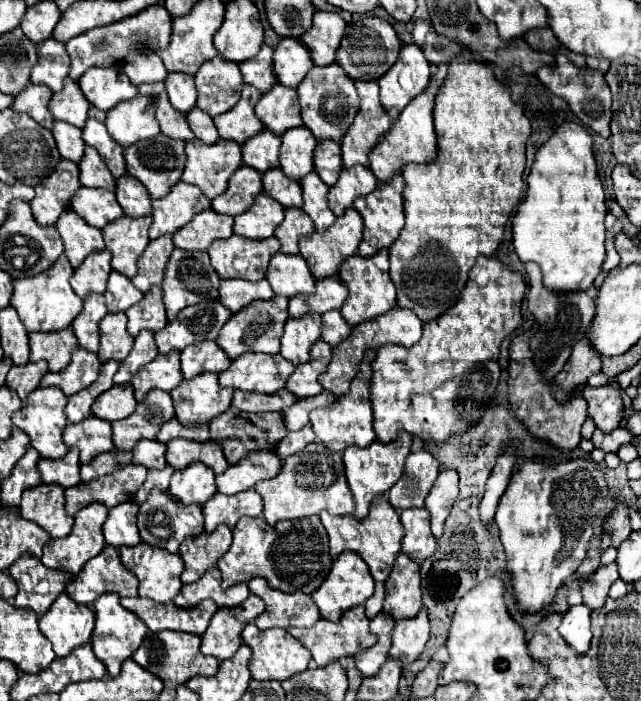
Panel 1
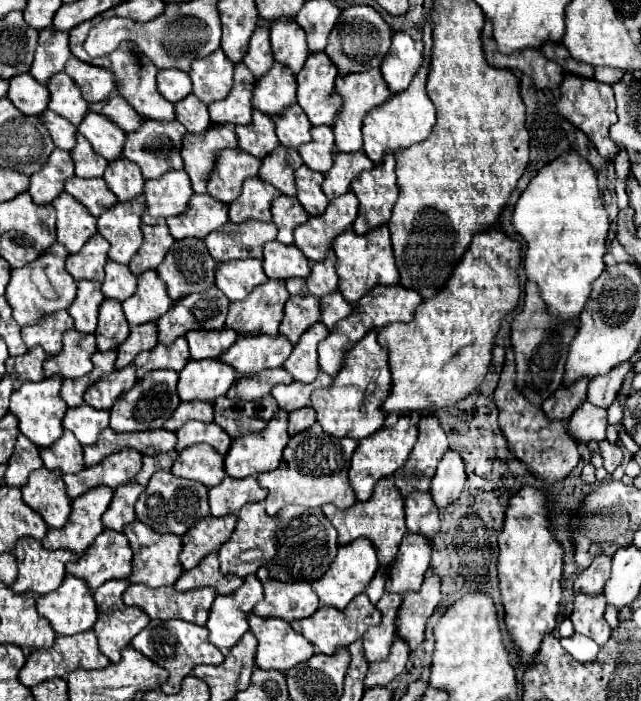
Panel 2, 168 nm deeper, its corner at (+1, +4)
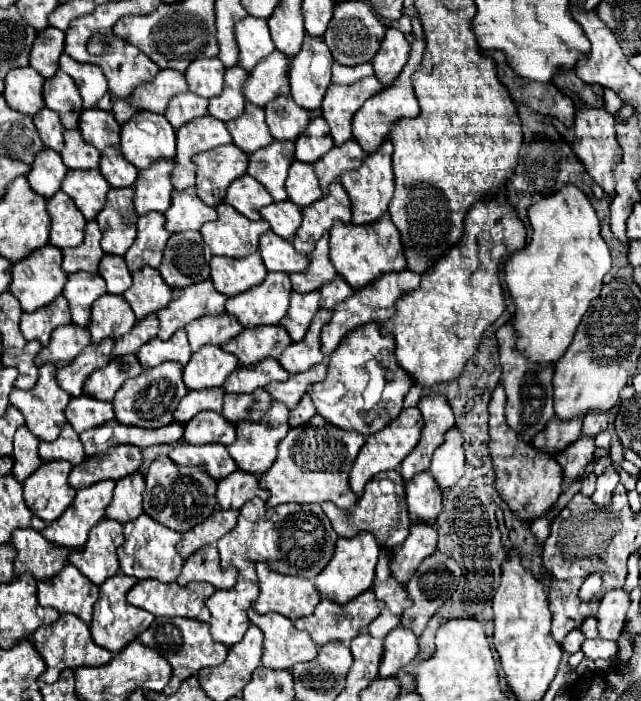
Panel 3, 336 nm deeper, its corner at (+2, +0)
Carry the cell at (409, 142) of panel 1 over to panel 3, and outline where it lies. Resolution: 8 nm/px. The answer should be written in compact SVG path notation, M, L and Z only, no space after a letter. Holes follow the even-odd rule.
M412 18L412 52L410 52L410 60L406 64L406 68L400 72L400 76L396 78L396 82L388 88L384 88L382 92L378 92L378 96L372 96L370 100L366 100L366 104L362 104L362 108L356 112L354 120L352 120L352 132L356 142L362 146L362 150L366 154L372 154L380 148L380 144L390 136L390 128L392 124L396 124L400 118L416 118L420 114L420 106L418 100L414 96L414 88L412 88L412 76L414 72L422 66L422 54L424 54L424 30L418 18Z

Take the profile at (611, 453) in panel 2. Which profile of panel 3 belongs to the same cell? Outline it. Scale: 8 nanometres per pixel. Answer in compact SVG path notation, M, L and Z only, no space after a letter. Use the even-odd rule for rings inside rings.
M606 466L606 470L596 480L596 492L592 494L592 500L598 504L610 504L610 496L618 484L618 472L614 466Z

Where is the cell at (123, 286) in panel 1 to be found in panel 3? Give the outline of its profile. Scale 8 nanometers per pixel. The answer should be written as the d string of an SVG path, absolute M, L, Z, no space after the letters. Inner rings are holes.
M106 254L102 258L102 262L100 262L100 276L106 280L108 292L116 294L116 296L126 292L130 288L130 284L132 284L132 276L130 276L122 256Z

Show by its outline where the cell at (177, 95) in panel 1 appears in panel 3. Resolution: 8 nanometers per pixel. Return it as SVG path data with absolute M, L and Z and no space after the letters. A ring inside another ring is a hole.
M160 70L154 82L146 82L136 88L134 96L128 100L116 100L112 114L118 120L118 124L128 122L130 116L134 116L138 110L150 110L156 114L164 114L168 108L168 102L172 96L188 92L188 84L184 74L174 70Z

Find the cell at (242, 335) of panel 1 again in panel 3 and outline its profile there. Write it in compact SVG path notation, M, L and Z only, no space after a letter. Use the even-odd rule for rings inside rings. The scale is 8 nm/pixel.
M270 272L266 280L234 298L226 300L226 312L244 328L278 326L286 316L292 284L288 274Z

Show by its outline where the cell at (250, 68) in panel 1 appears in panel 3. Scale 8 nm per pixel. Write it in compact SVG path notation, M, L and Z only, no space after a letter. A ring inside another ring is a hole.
M246 16L236 24L236 42L239 48L238 64L250 72L258 60L264 60L274 52L274 44L268 34L268 22L262 18Z

